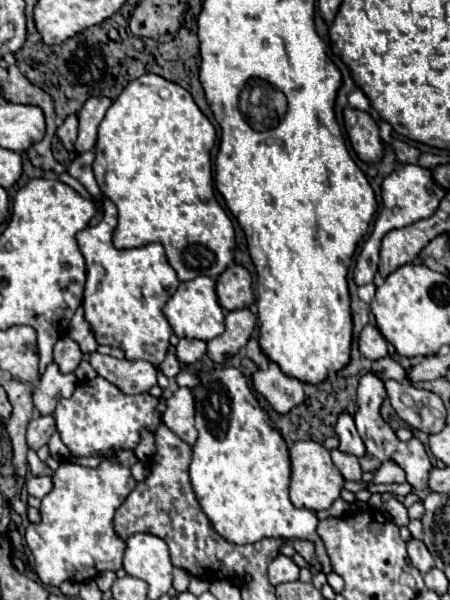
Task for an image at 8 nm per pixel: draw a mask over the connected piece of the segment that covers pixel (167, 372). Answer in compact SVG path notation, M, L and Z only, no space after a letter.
M169 353L169 355L167 355L167 357L161 361L161 365L159 365L157 369L159 369L159 371L165 375L165 377L169 377L169 379L171 379L171 377L177 377L177 373L181 371L181 365L179 365L177 357Z

